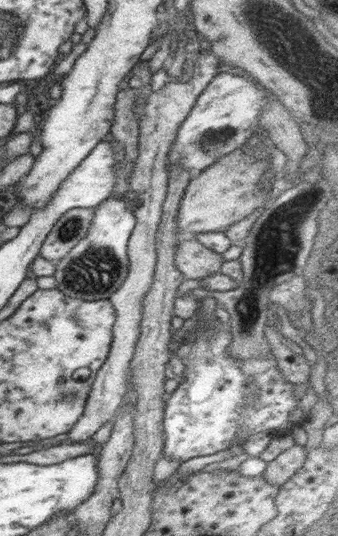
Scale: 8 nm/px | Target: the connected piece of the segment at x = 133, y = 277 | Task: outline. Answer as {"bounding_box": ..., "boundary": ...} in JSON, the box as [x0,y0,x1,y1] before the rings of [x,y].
{"bounding_box":[67,47,219,442],"boundary":[[[210,47],[204,48],[195,62],[195,76],[176,82],[170,79],[161,90],[153,91],[149,101],[143,105],[143,113],[139,117],[140,124],[138,150],[135,171],[130,176],[130,188],[134,196],[141,199],[141,206],[135,209],[136,225],[128,240],[128,259],[130,268],[120,288],[109,298],[116,311],[116,322],[113,325],[113,342],[109,355],[101,368],[97,371],[92,384],[90,395],[85,404],[85,409],[79,421],[68,433],[67,442],[81,442],[91,438],[102,425],[113,421],[121,401],[128,390],[129,363],[134,356],[136,343],[141,333],[141,320],[143,315],[143,299],[151,283],[153,283],[153,271],[156,262],[156,234],[162,219],[162,206],[166,199],[169,172],[168,154],[175,141],[180,124],[194,107],[197,97],[203,92],[213,78],[217,76],[219,60],[213,55]]]}

